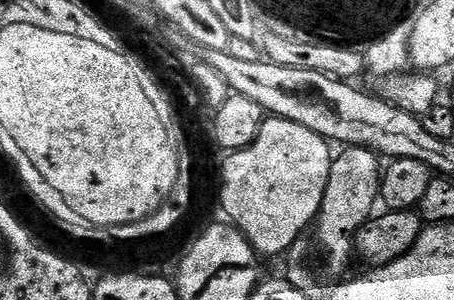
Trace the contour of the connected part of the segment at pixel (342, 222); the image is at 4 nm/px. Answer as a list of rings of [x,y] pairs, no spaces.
[[[345,146],[341,151],[344,152],[341,155],[339,152],[332,160],[326,193],[320,206],[319,216],[314,223],[316,243],[318,246],[324,247],[324,259],[328,262],[328,271],[332,275],[342,275],[338,277],[349,274],[347,271],[352,267],[352,259],[354,260],[356,250],[356,235],[364,228],[365,223],[373,218],[374,212],[377,210],[375,207],[376,203],[378,207],[378,200],[380,199],[380,181],[382,178],[382,163],[376,152],[370,151],[366,147],[349,146]]]

